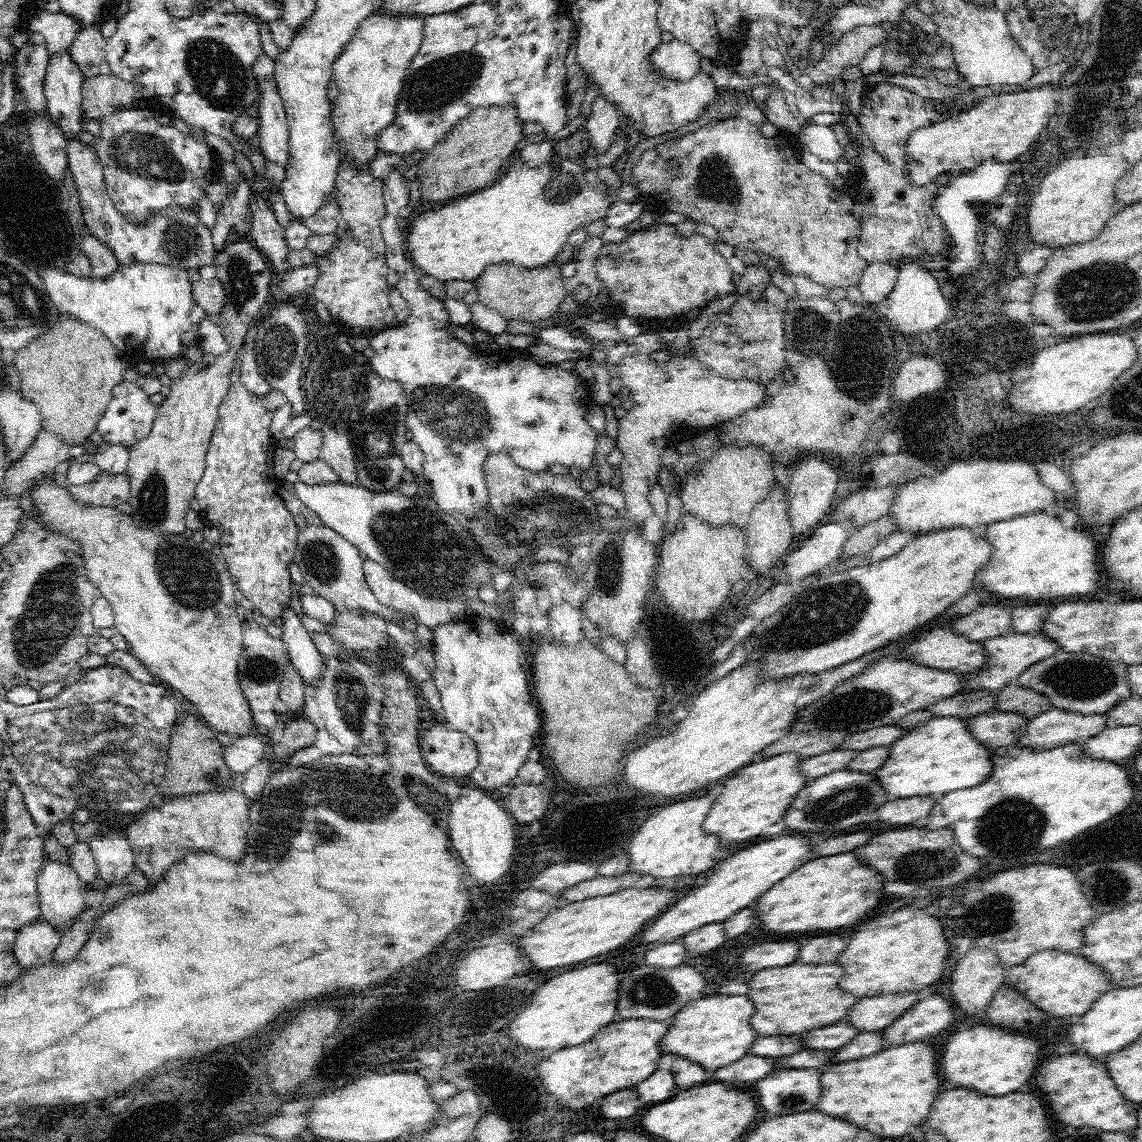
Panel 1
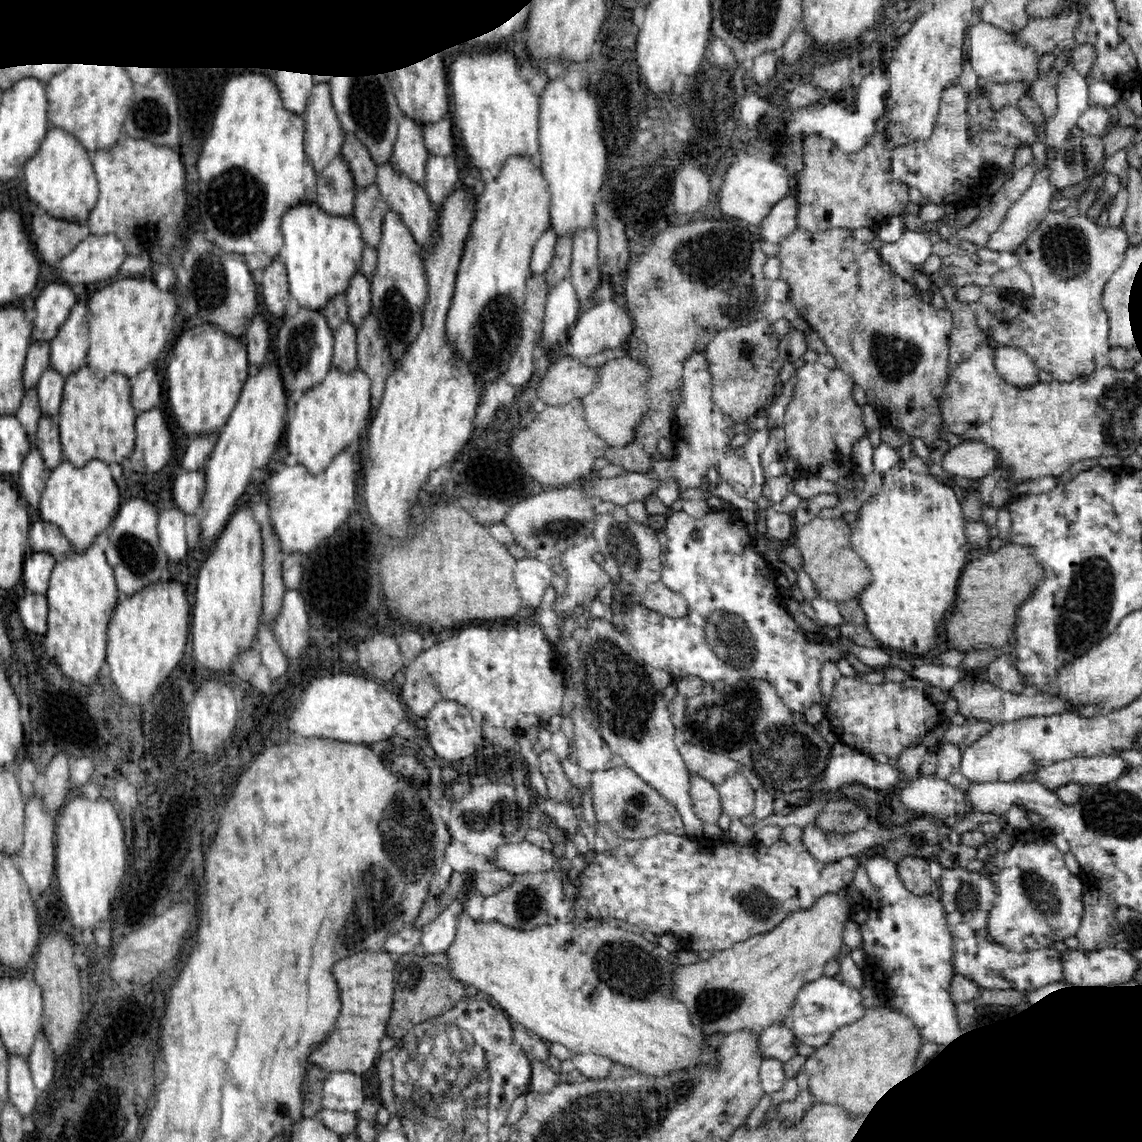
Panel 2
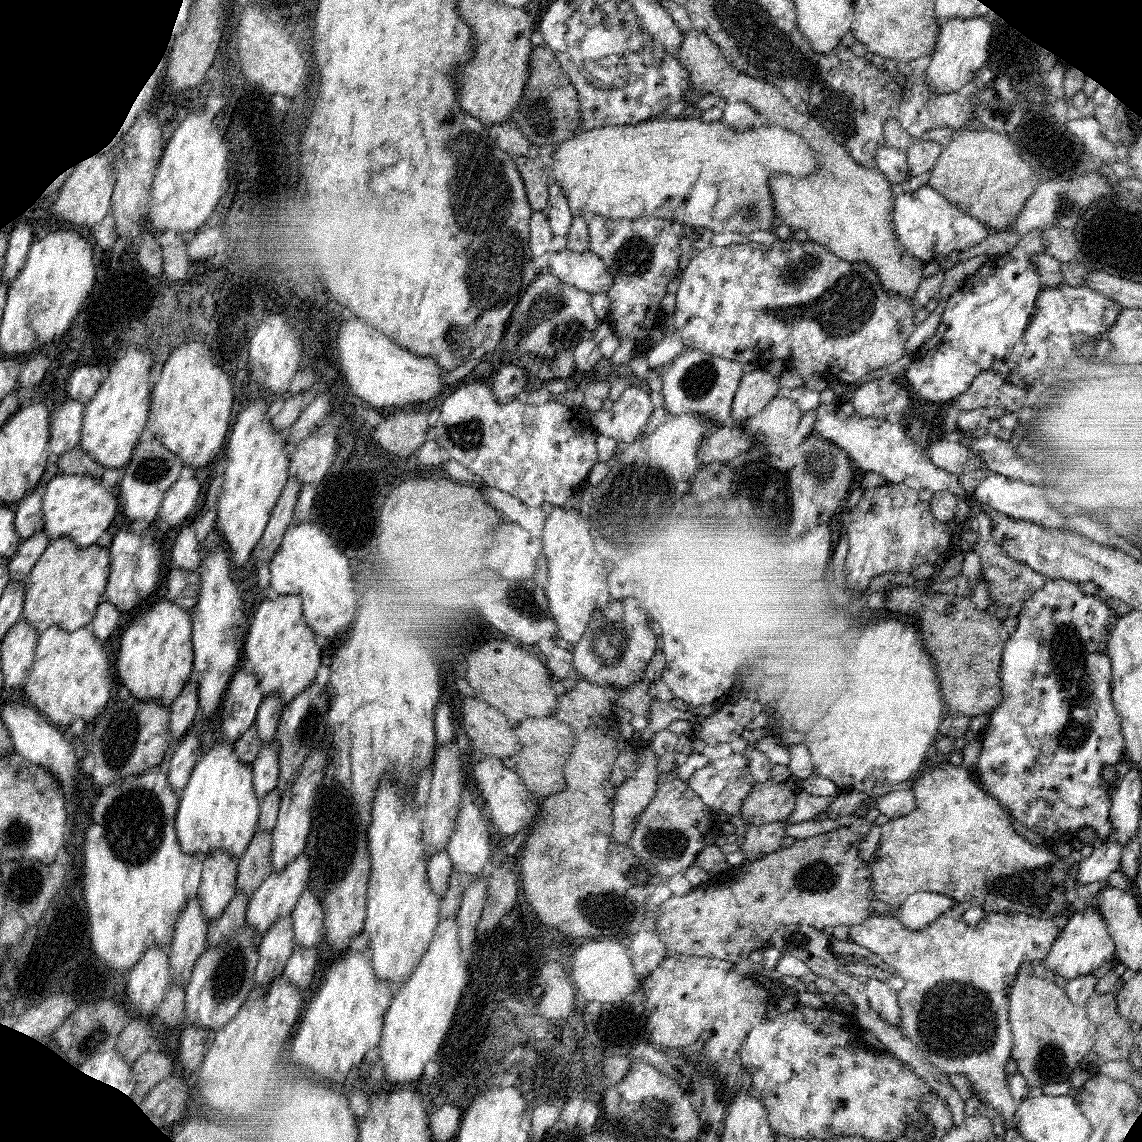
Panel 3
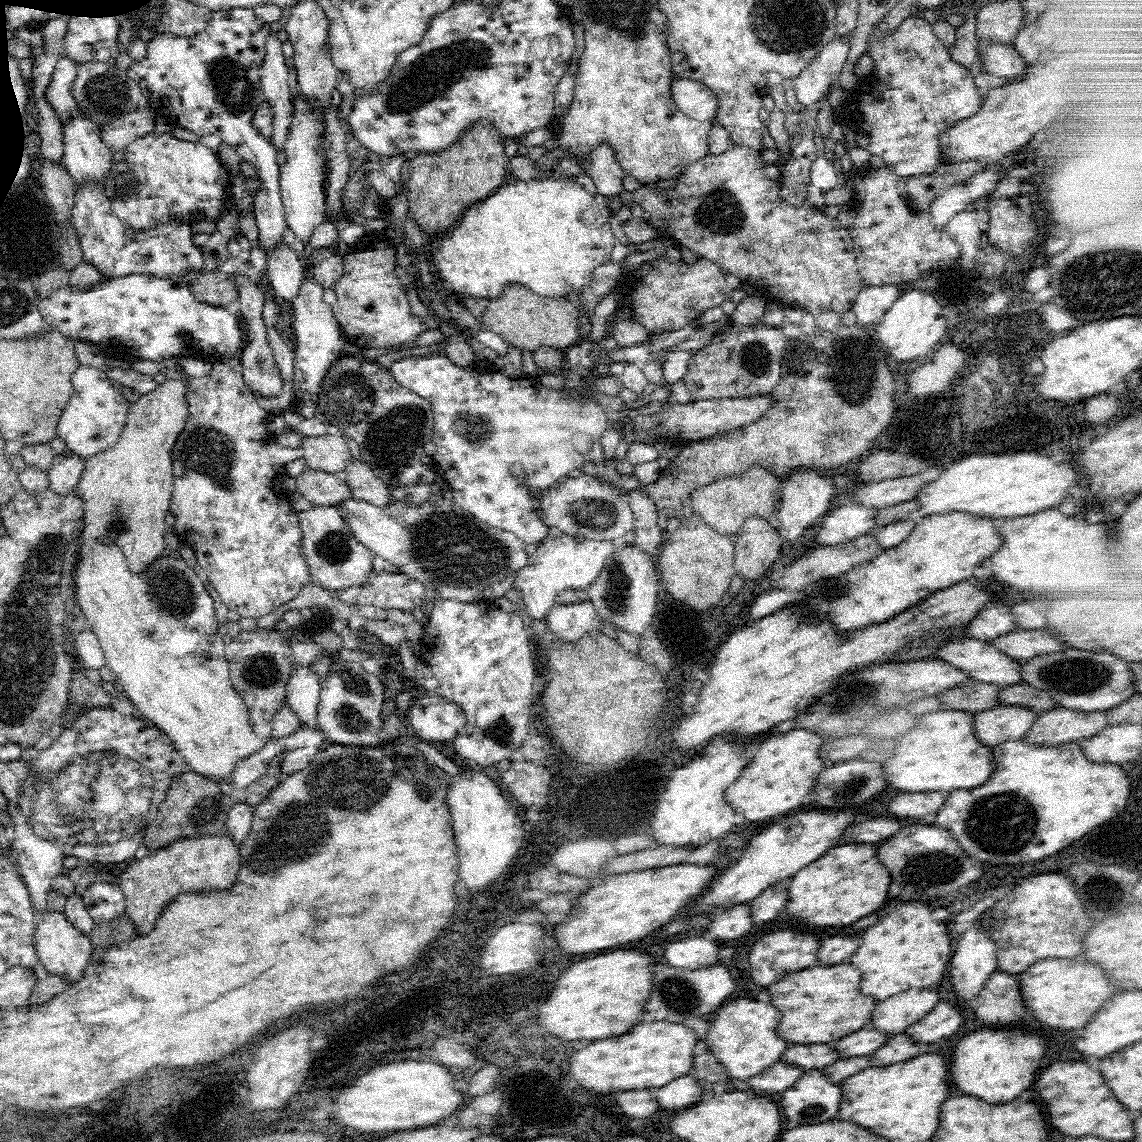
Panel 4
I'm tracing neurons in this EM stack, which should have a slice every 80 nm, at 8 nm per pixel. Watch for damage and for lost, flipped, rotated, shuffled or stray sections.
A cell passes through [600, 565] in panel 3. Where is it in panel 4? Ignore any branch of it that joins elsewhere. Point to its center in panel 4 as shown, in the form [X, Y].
[561, 564]

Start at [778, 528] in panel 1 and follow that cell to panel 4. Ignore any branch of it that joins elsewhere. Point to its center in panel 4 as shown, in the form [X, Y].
[757, 550]

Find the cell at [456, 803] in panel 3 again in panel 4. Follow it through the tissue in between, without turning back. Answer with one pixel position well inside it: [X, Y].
[828, 562]

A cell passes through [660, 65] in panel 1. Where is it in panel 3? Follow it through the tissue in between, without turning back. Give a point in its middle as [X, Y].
[921, 909]

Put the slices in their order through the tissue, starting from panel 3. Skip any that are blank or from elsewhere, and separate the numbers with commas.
3, 4, 2, 1

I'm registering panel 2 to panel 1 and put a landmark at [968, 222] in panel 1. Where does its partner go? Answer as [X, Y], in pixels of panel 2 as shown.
[837, 114]

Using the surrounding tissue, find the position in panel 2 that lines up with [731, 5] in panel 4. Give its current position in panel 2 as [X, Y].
[1094, 304]

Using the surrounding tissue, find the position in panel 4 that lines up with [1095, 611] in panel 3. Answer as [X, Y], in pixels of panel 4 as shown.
[358, 90]

